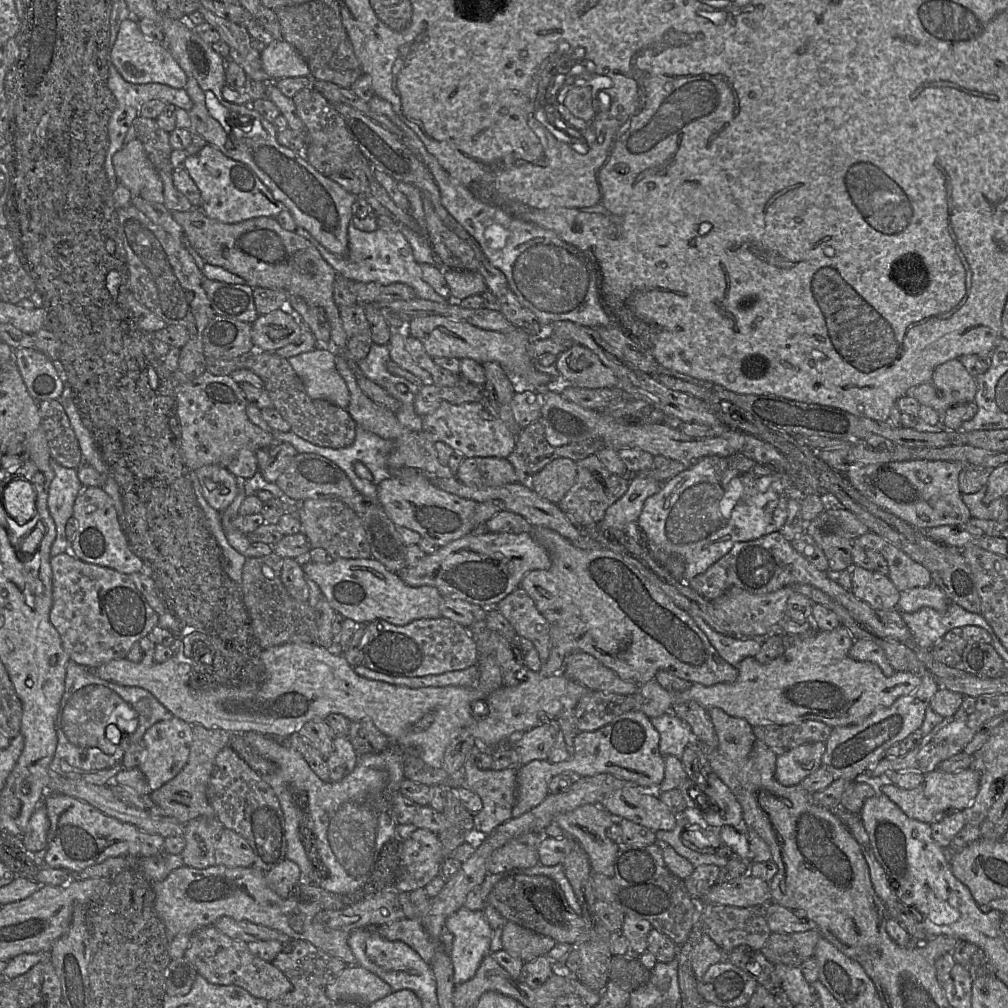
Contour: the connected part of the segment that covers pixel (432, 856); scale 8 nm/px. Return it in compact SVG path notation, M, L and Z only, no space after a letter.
M416 829L402 842L402 853L394 889L407 892L425 887L440 874L443 859L438 835L427 829Z

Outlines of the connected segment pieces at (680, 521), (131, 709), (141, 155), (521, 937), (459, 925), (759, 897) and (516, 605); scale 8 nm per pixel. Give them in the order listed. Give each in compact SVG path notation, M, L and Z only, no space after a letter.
M736 453L727 457L706 456L700 458L694 461L689 468L664 483L660 491L645 500L642 512L637 522L640 534L648 546L655 546L666 551L667 553L679 555L684 559L686 569L683 582L689 584L689 581L693 578L705 573L715 562L726 555L736 543L756 540L772 532L780 532L781 528L784 526L788 517L788 499L785 496L785 489L788 487L794 487L792 486L792 480L784 474L783 482L781 482L780 478L773 479L773 486L764 492L763 488L759 485L766 481L766 477L752 470L753 462L754 461L752 459L742 453Z
M69 661L65 690L55 722L57 748L50 769L91 784L112 784L116 774L124 768L123 757L130 746L140 744L153 724L172 717L149 691L104 680L90 669Z
M139 139L130 141L117 151L113 165L119 182L129 189L132 196L164 203L162 180Z
M507 921L503 926L502 946L510 955L520 958L524 963L547 955L556 942L548 937Z
M465 906L450 915L445 926L453 934L450 957L454 982L460 985L475 976L483 959L491 953L494 929L484 911L472 911Z
M750 874L724 883L716 883L703 896L700 904L747 908L771 902L769 882Z
M518 587L497 605L496 609L508 620L515 632L530 640L542 662L551 653L550 628L525 590Z

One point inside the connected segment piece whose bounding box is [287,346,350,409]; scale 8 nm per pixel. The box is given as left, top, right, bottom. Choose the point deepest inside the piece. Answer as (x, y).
(317, 370)

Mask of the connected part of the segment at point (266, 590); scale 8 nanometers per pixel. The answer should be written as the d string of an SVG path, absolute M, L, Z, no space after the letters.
M274 552L247 558L242 570L243 602L248 611L255 639L263 648L285 643L316 644L316 614L308 601L299 602L286 590L281 580L283 558Z

